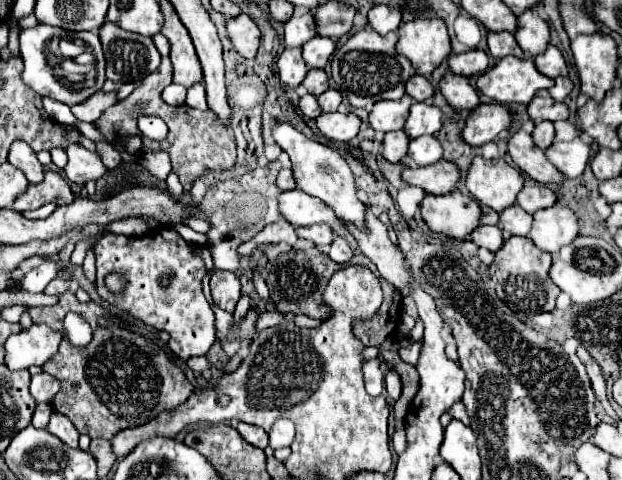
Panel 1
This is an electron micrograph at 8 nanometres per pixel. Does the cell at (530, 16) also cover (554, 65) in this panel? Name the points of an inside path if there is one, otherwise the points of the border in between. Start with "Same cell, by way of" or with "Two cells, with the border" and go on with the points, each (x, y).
Two cells, with the border (534, 59), (535, 57), (538, 57), (538, 54), (543, 54), (543, 51), (547, 50), (549, 44)

